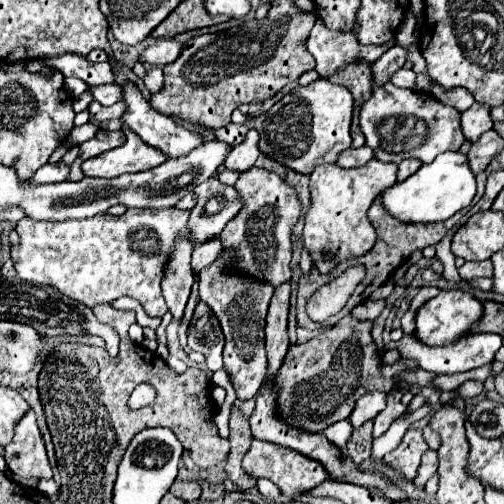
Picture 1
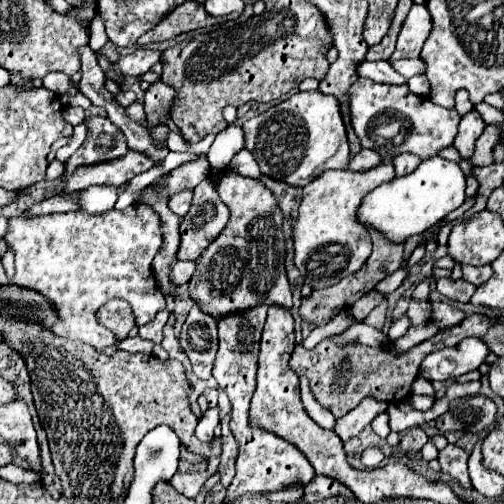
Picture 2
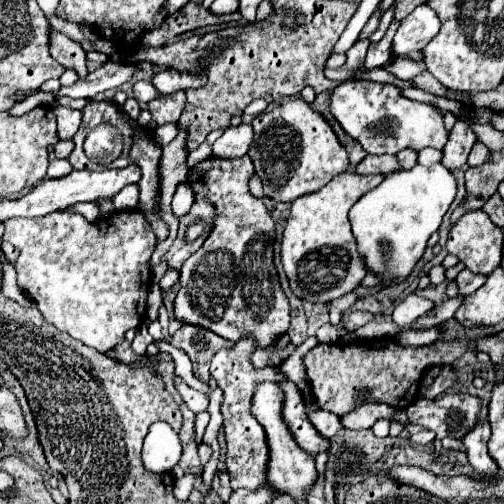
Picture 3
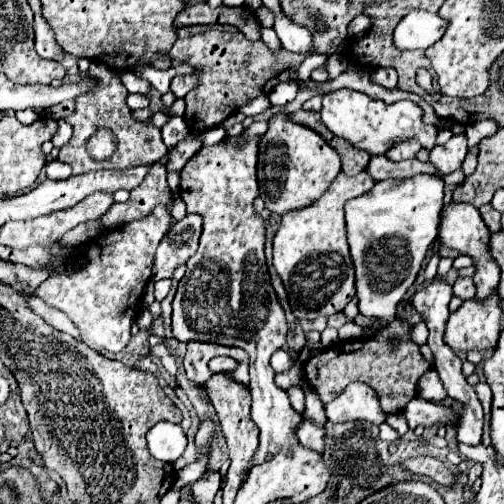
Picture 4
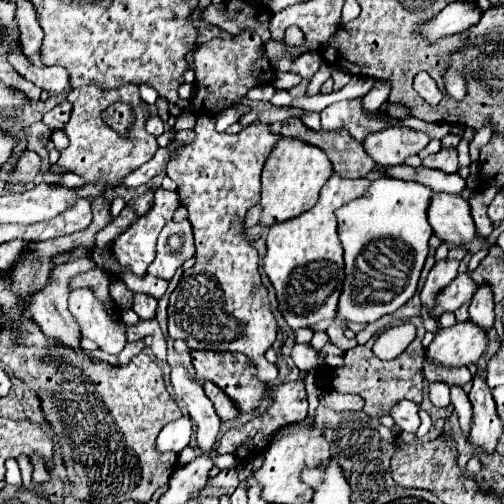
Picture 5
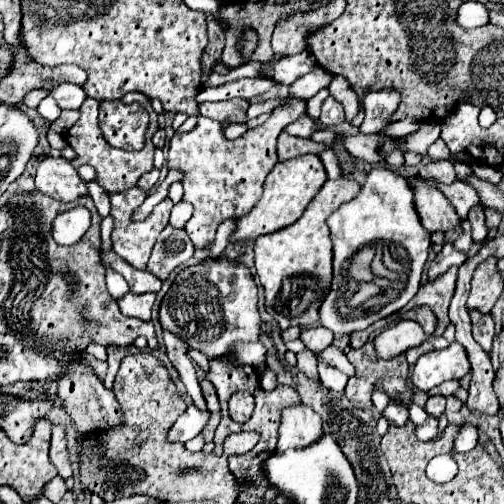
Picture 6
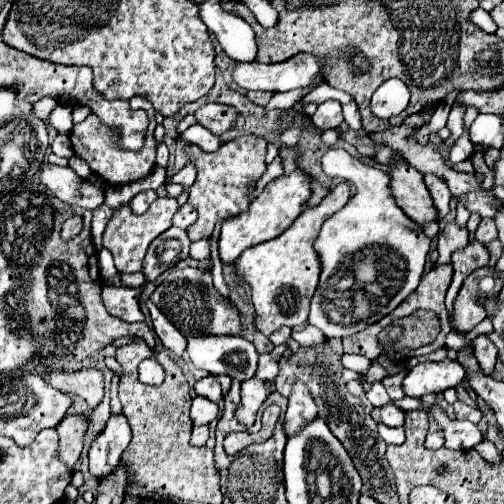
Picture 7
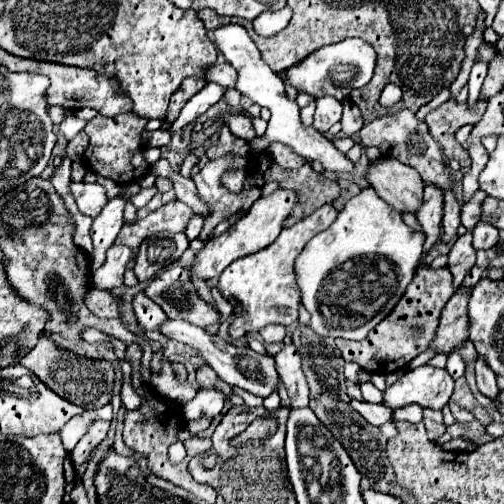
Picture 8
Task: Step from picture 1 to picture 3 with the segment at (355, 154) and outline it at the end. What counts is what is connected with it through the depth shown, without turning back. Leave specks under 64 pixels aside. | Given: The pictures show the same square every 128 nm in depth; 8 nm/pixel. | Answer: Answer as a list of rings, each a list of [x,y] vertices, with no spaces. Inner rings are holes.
[[[366,156],[358,166],[356,166],[356,172],[358,174],[392,174],[392,172],[398,172],[402,170],[400,162],[396,160],[396,156]]]

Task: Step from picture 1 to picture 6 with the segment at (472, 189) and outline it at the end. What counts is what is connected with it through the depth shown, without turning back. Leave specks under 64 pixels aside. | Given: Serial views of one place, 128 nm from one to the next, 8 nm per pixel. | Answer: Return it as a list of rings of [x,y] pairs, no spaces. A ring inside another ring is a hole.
[[[374,166],[366,176],[360,194],[350,202],[342,204],[326,224],[330,228],[334,260],[330,292],[320,304],[320,324],[332,332],[350,334],[356,330],[364,330],[370,324],[402,310],[408,300],[418,292],[420,276],[428,260],[430,248],[430,232],[420,224],[420,218],[416,216],[416,208],[412,204],[412,190],[408,188],[406,178],[392,172],[390,168]],[[378,242],[386,244],[392,252],[392,258],[400,262],[400,278],[398,282],[392,282],[392,286],[386,286],[386,290],[356,288],[354,280],[348,282],[346,278],[342,278],[344,262],[364,246],[376,246]],[[354,294],[360,294],[360,300],[356,300]]]

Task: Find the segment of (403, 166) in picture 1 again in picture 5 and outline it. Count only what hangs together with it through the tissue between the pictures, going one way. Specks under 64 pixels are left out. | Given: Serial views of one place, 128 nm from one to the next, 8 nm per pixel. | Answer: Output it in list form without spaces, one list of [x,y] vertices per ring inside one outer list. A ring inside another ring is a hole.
[[[390,126],[364,138],[362,148],[378,166],[398,166],[408,156],[418,154],[432,138],[426,132]]]

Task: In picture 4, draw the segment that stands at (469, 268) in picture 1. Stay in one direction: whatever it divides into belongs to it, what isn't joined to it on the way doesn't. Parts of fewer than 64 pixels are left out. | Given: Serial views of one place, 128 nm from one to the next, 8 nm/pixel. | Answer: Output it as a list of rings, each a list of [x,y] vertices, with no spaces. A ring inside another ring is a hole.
[[[458,278],[454,282],[454,296],[458,296],[460,300],[472,300],[476,296],[476,286],[472,282],[472,278]]]

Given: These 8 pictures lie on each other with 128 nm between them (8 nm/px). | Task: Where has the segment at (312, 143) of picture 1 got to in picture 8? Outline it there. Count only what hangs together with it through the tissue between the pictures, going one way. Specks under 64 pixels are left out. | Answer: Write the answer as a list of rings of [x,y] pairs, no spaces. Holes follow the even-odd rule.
[[[276,190],[266,198],[258,198],[252,208],[248,210],[248,214],[244,218],[240,218],[240,222],[236,222],[234,226],[230,226],[224,234],[212,238],[206,242],[206,246],[194,256],[192,268],[190,268],[190,276],[192,278],[200,278],[200,280],[212,280],[218,278],[224,268],[248,254],[254,254],[262,248],[266,248],[268,244],[272,244],[276,240],[276,236],[282,230],[282,222],[288,216],[288,212],[292,212],[290,208],[294,208],[296,204],[296,194],[288,192],[288,190]]]

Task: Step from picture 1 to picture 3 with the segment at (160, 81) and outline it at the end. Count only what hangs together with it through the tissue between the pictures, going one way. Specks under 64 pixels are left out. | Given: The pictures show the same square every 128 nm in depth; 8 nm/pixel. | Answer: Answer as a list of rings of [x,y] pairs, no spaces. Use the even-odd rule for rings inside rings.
[[[174,92],[174,94],[152,100],[148,104],[148,110],[150,110],[154,122],[160,126],[160,124],[166,124],[166,122],[178,122],[178,118],[184,110],[184,104],[186,104],[186,94]]]

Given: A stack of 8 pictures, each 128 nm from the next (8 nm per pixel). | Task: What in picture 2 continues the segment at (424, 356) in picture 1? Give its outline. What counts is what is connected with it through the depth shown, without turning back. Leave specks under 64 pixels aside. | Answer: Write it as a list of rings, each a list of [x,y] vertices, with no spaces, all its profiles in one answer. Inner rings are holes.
[[[411,297],[409,309],[407,311],[411,325],[428,322],[431,318],[432,305],[430,300],[418,302]],[[466,338],[456,348],[444,348],[440,352],[432,352],[432,356],[426,356],[421,364],[420,376],[428,382],[458,378],[470,370],[478,370],[486,356],[488,346],[482,340]]]

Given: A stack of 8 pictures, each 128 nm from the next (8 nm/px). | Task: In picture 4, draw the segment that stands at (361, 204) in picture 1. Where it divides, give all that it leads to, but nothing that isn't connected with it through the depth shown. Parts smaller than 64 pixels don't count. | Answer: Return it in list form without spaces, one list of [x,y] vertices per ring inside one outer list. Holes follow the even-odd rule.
[[[340,172],[318,202],[282,216],[280,228],[274,236],[272,264],[282,278],[296,320],[314,320],[318,316],[342,312],[352,300],[354,276],[344,236],[344,202],[366,194],[372,186],[374,180],[366,172],[360,172],[358,176],[346,176]]]

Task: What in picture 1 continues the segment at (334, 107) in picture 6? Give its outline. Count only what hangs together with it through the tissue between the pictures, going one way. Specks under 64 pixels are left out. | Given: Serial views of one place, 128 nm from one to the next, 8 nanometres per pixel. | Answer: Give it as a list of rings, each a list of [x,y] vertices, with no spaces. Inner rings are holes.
[[[386,82],[384,86],[372,84],[370,98],[360,108],[360,130],[366,138],[366,146],[374,150],[380,162],[400,164],[404,158],[418,158],[430,164],[438,154],[458,150],[464,142],[460,132],[460,112],[452,106],[442,104],[426,92],[414,92],[396,88]]]

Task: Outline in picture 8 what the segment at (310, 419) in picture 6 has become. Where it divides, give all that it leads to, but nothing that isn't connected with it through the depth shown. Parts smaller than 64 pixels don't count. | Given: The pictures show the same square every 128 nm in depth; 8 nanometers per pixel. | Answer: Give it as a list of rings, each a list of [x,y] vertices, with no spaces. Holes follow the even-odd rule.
[[[294,344],[284,346],[276,356],[276,370],[280,374],[280,380],[284,382],[292,406],[300,408],[300,406],[308,406],[308,384],[306,384],[306,376],[300,368],[300,354],[298,348]]]

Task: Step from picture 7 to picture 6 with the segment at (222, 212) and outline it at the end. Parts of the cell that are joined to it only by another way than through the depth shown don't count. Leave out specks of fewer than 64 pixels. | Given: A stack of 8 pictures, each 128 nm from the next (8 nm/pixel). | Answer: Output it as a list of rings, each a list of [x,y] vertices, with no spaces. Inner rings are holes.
[[[288,98],[288,106],[276,108],[270,118],[256,128],[248,128],[240,138],[226,140],[222,126],[200,116],[198,126],[186,134],[174,134],[168,148],[168,168],[184,172],[184,200],[194,206],[194,216],[185,224],[195,248],[206,248],[214,241],[217,228],[228,218],[240,218],[262,196],[262,182],[276,164],[276,138],[298,116],[306,112],[306,100]]]

